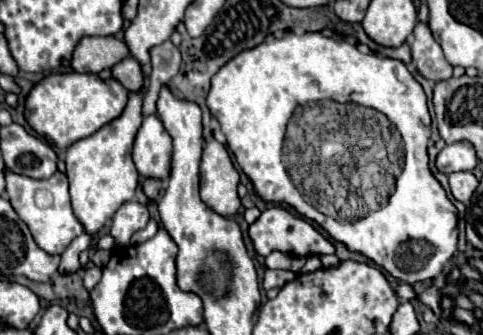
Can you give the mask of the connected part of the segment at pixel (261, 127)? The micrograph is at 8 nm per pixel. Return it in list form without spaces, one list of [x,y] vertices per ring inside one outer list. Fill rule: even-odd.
[[[320,30],[320,32],[304,32],[294,34],[286,32],[284,38],[274,38],[270,42],[262,42],[254,48],[248,48],[240,54],[236,54],[220,72],[212,78],[212,88],[208,92],[208,108],[218,118],[222,132],[226,134],[226,144],[234,152],[238,166],[244,170],[244,174],[252,180],[254,190],[258,196],[262,196],[268,202],[284,202],[292,208],[296,208],[304,218],[318,222],[334,240],[344,242],[348,250],[360,252],[366,258],[374,260],[378,266],[382,266],[386,272],[390,272],[394,278],[414,284],[436,278],[444,264],[456,254],[458,244],[458,216],[454,204],[448,200],[444,188],[440,182],[432,176],[428,168],[428,154],[426,144],[430,138],[430,112],[426,106],[426,94],[422,86],[416,82],[416,78],[410,74],[404,62],[394,58],[378,58],[376,54],[362,54],[356,46],[348,44],[344,36],[336,34],[334,30]],[[330,98],[336,102],[356,102],[362,106],[370,106],[382,114],[388,116],[388,120],[398,128],[404,140],[406,148],[406,166],[402,174],[396,178],[396,188],[388,198],[388,204],[380,210],[368,212],[364,218],[352,220],[352,222],[340,222],[330,216],[324,216],[318,212],[312,204],[308,204],[302,194],[292,184],[284,164],[282,164],[282,144],[286,134],[286,124],[298,104],[306,104],[312,100]]]

